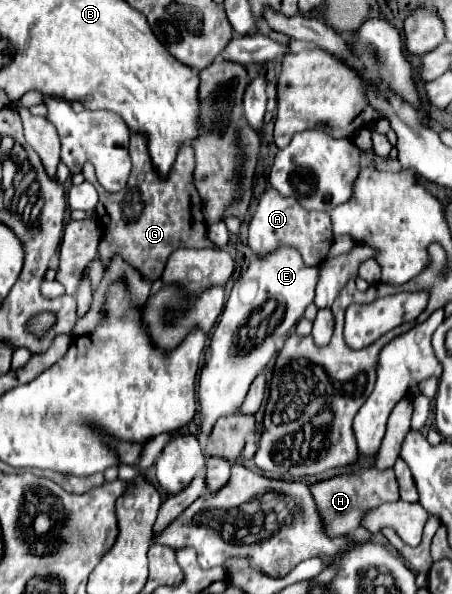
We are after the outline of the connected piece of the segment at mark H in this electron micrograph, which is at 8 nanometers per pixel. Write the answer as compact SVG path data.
M373 466L359 474L343 474L343 476L329 478L325 482L317 482L311 486L311 494L319 506L319 512L327 526L327 532L331 536L351 534L353 530L357 530L363 520L363 510L371 510L385 502L399 500L399 488L397 488L393 468L379 472Z

